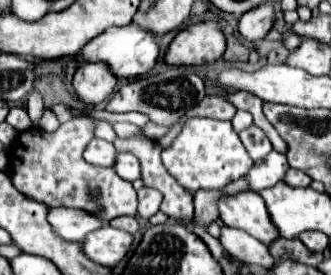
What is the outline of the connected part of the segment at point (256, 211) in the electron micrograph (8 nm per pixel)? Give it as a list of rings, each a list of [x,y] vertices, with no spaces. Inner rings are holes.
[[[254,191],[222,195],[218,199],[218,213],[226,225],[250,231],[250,235],[262,243],[272,243],[278,237],[278,231],[274,231],[274,225],[266,215],[262,197]]]

